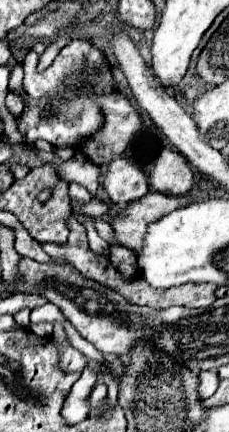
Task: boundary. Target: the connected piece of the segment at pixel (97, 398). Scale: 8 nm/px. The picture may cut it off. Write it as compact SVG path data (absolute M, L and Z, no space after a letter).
M99 379L99 383L95 385L95 389L93 389L93 393L91 393L91 399L89 399L89 403L91 403L91 415L97 411L97 405L99 405L105 397L107 397L107 387L105 387L105 383Z

